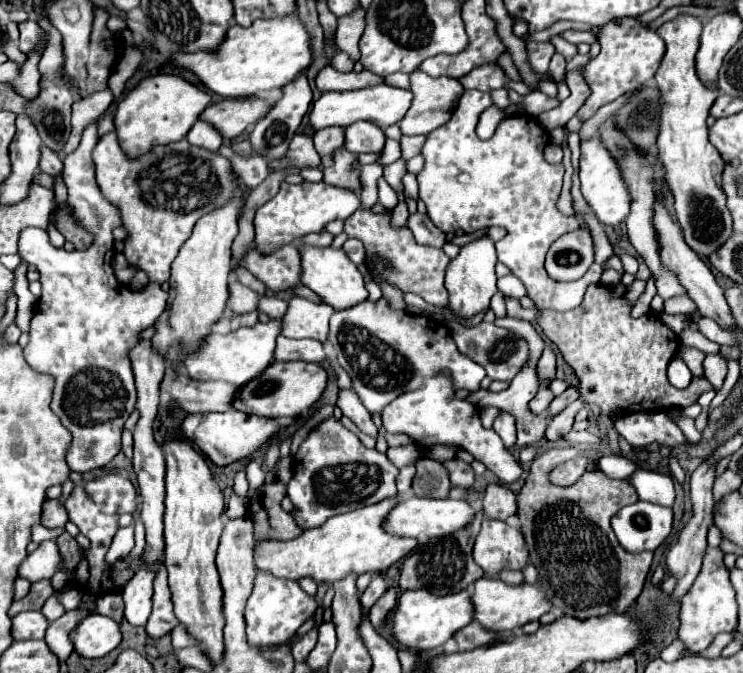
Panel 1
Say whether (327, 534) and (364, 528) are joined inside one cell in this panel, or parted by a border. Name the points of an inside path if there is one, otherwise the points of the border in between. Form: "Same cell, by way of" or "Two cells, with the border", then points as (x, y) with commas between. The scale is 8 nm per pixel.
Same cell, by way of (345, 526)

